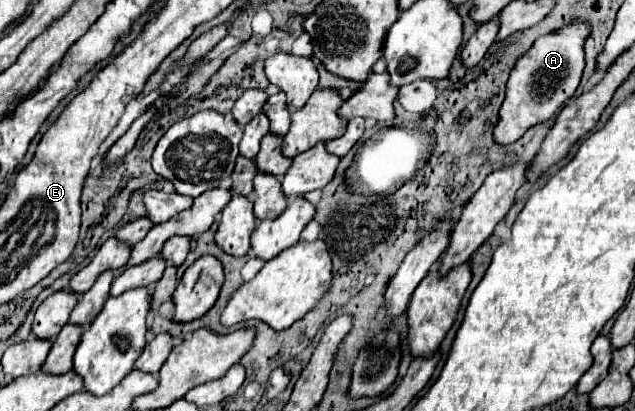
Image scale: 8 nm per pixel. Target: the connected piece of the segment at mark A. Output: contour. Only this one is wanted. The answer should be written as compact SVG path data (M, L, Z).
M572 23L572 27L564 27L564 31L558 31L556 35L538 39L530 51L518 59L508 79L500 121L494 127L494 139L498 143L514 143L532 125L550 119L562 103L574 95L584 69L584 35L588 35L588 27L584 27L584 23Z

